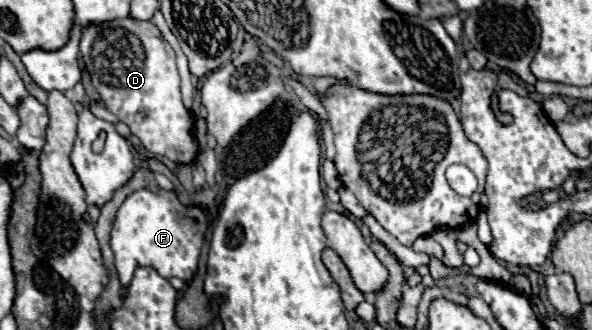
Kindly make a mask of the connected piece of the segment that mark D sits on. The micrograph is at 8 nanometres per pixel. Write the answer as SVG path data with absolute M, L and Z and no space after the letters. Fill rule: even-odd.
M128 16L128 18L118 18L116 22L100 22L96 26L84 26L84 34L80 36L80 54L84 58L92 84L102 96L102 102L106 104L106 108L112 114L116 114L120 122L128 124L132 134L140 138L142 146L148 152L156 156L168 156L176 164L188 164L196 158L198 144L192 136L194 118L182 104L176 54L172 46L164 40L160 30L150 20L140 22Z

